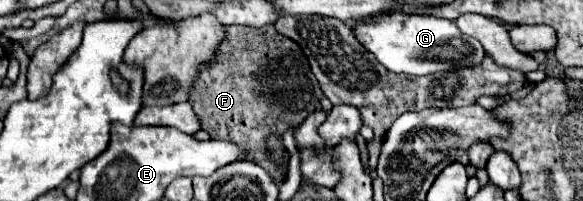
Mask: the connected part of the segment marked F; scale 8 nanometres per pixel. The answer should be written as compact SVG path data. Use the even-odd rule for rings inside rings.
M266 24L262 28L224 26L224 32L226 38L220 42L214 60L208 64L200 64L198 76L194 78L190 88L188 102L194 108L194 114L200 118L202 130L206 130L212 140L228 140L238 148L244 148L248 156L246 160L260 164L264 170L270 172L276 184L282 184L286 178L286 166L268 160L268 138L282 136L286 130L302 124L304 118L316 110L316 104L320 104L324 92L316 76L312 74L302 48L294 40L278 34L272 24Z

